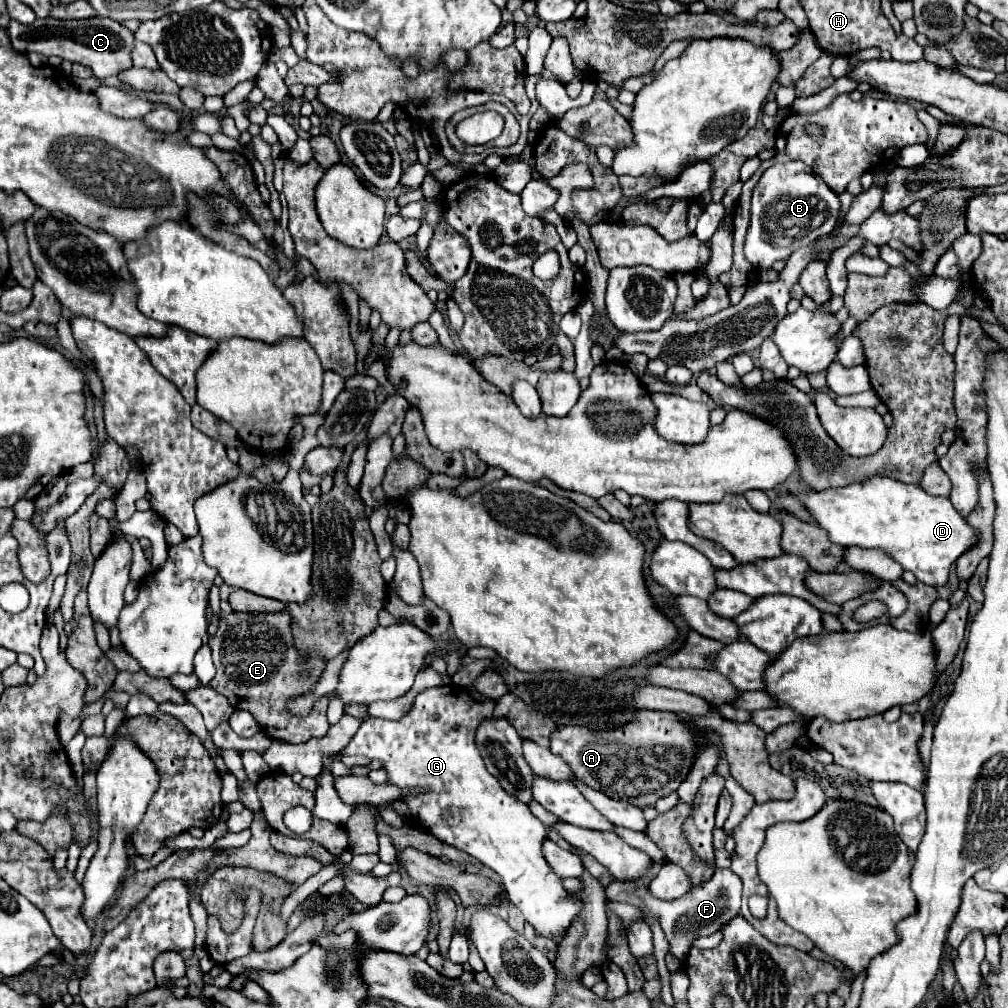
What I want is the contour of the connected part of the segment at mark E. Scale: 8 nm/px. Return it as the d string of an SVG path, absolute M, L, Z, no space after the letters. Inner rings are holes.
M287 611L263 615L255 613L221 615L219 631L209 641L213 651L213 663L217 667L211 687L215 687L215 691L219 691L221 695L227 695L227 699L231 699L231 705L235 709L247 709L259 721L259 725L269 737L287 743L305 743L307 739L323 737L329 731L329 723L325 717L329 699L323 697L319 703L315 703L307 719L295 719L293 715L287 715L285 705L287 699L291 699L291 695L301 695L303 691L309 691L313 687L315 679L319 679L319 675L323 673L325 663L321 657L297 655L297 651L293 649L289 623L291 617ZM295 667L303 669L295 671ZM301 671L303 681L299 675ZM305 671L309 671L307 677Z

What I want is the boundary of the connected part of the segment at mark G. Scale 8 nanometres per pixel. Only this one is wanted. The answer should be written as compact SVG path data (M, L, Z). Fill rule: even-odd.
M451 685L443 689L427 689L417 695L413 709L399 721L379 717L365 719L349 745L343 747L337 755L361 755L369 761L381 759L383 769L387 771L387 785L407 791L401 799L409 807L411 827L429 831L443 843L455 845L457 849L479 859L485 867L493 869L501 877L511 903L519 907L525 921L531 923L545 937L555 939L571 925L571 921L579 913L579 901L569 897L569 893L561 885L561 877L557 877L543 859L541 843L547 837L545 825L529 811L525 803L521 803L501 787L501 783L485 769L485 763L475 747L475 727L479 725L479 719L483 719L483 715L493 713L493 705L495 701L473 701L463 687L457 687L457 691ZM411 789L419 789L419 793L413 795L409 793Z

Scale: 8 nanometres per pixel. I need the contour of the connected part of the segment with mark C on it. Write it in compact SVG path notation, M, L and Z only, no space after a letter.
M91 17L91 19L35 19L31 25L23 25L19 21L9 23L9 39L13 47L21 53L43 53L43 55L59 55L67 61L77 61L81 65L87 65L97 79L113 77L119 73L125 73L133 67L131 51L135 45L135 33L123 27L119 21L113 21L109 17Z

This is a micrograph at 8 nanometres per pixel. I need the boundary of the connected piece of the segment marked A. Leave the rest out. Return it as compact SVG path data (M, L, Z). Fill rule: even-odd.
M639 709L631 713L631 721L607 731L559 725L551 733L551 751L559 755L571 767L573 775L589 787L639 807L655 805L657 799L673 793L685 779L685 763L687 771L693 763L697 737L693 729L687 725L683 727L679 721L681 719L675 713ZM645 757L647 765L643 761Z

